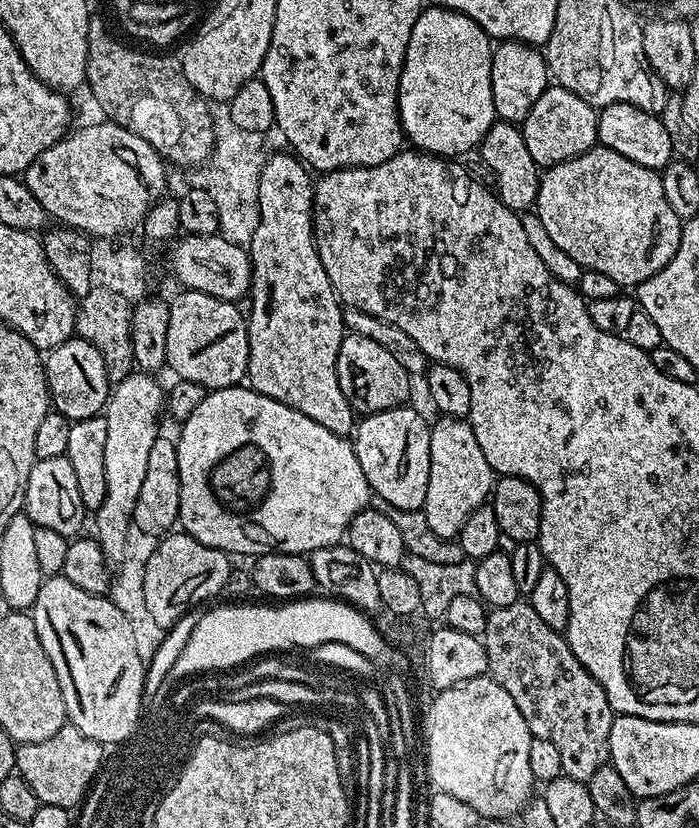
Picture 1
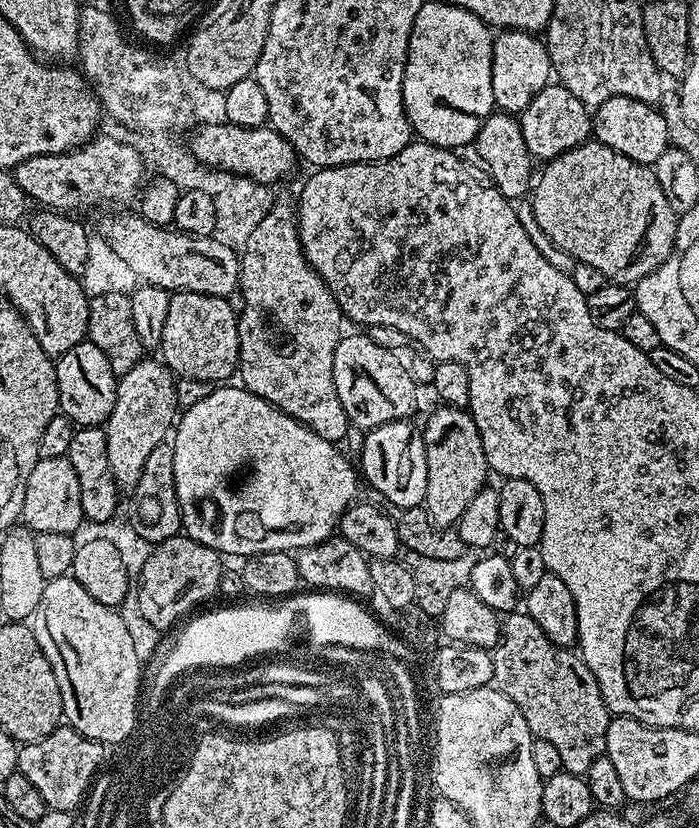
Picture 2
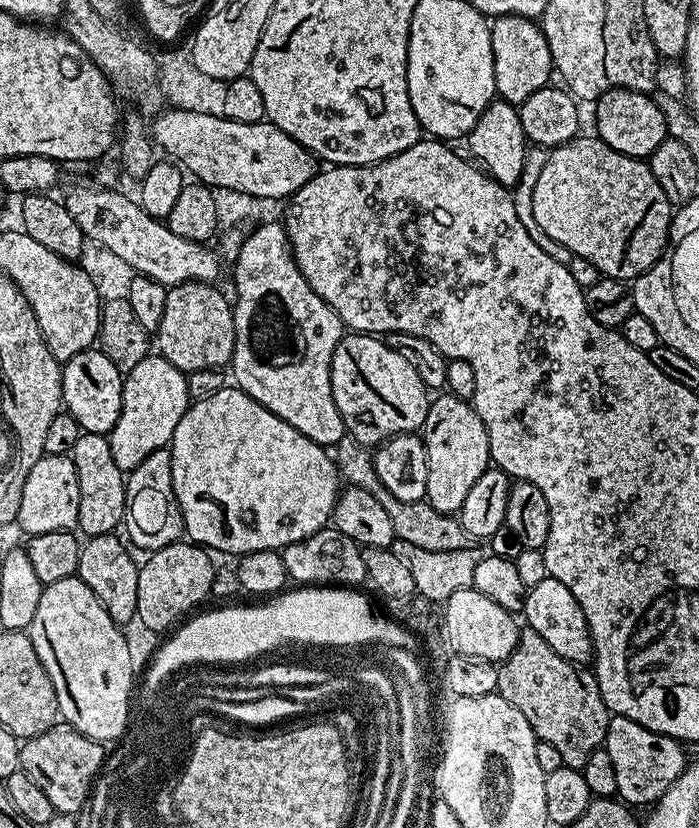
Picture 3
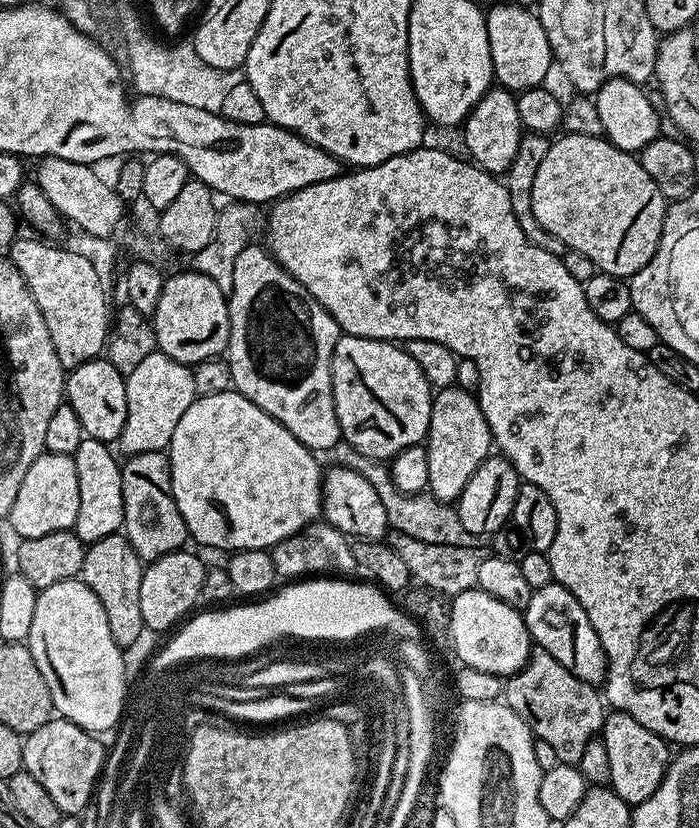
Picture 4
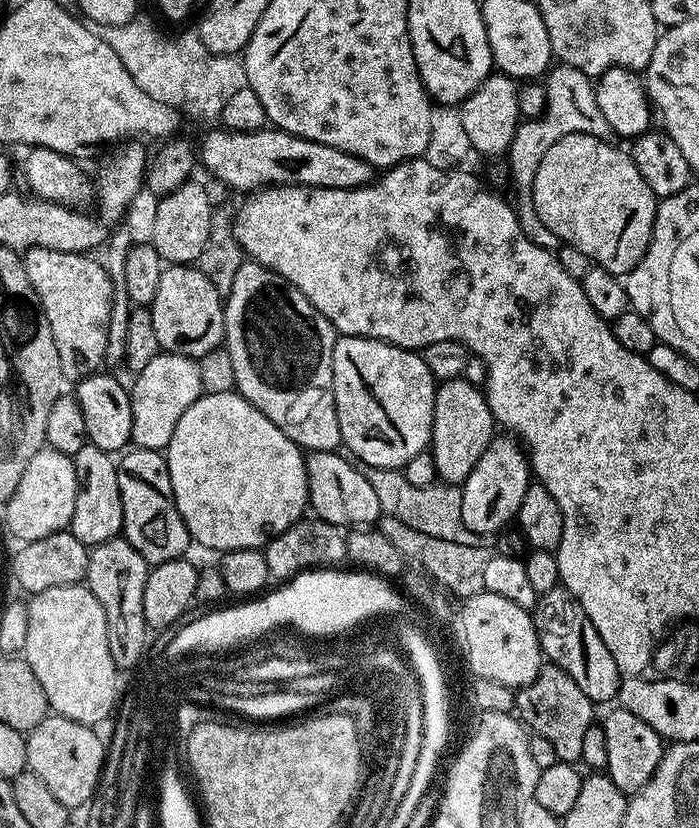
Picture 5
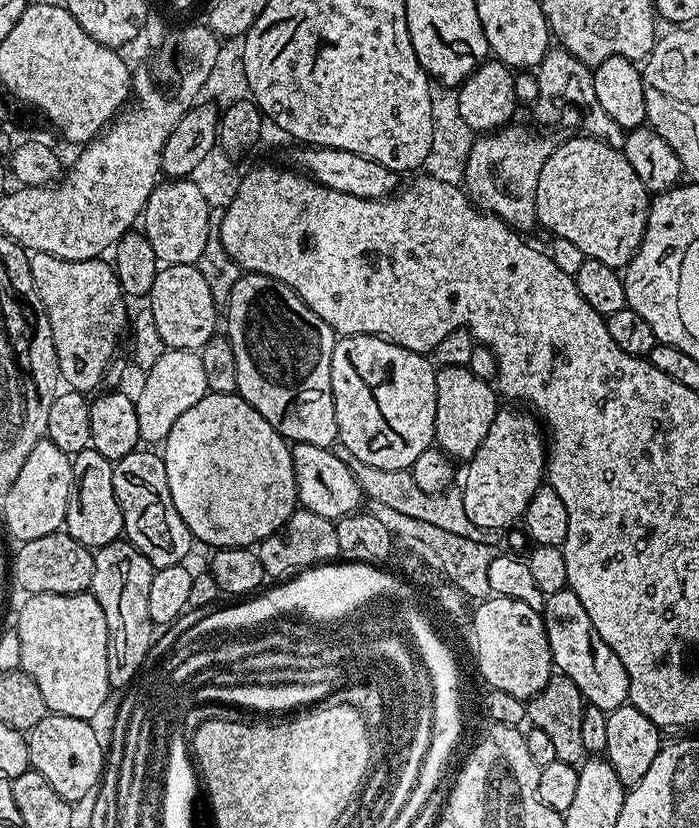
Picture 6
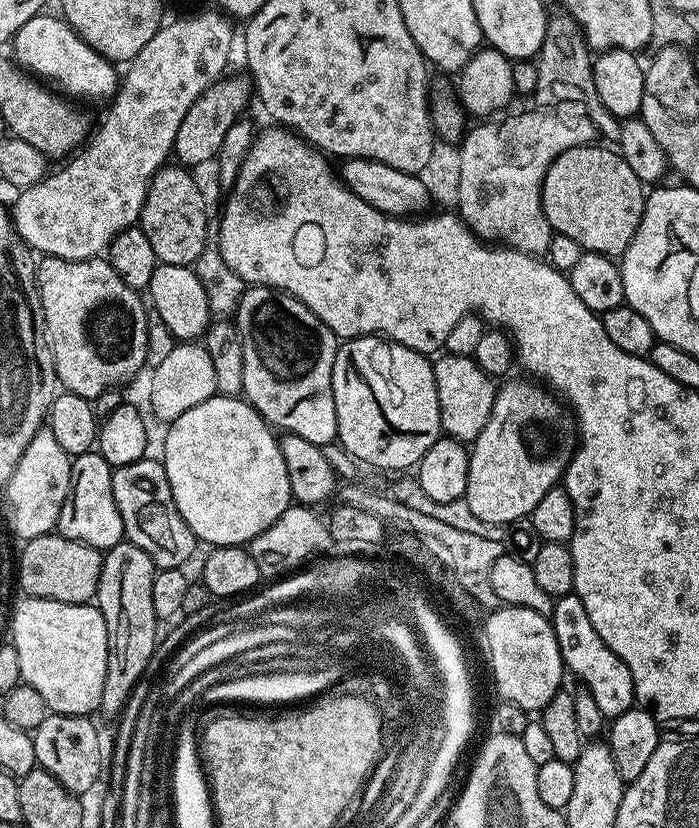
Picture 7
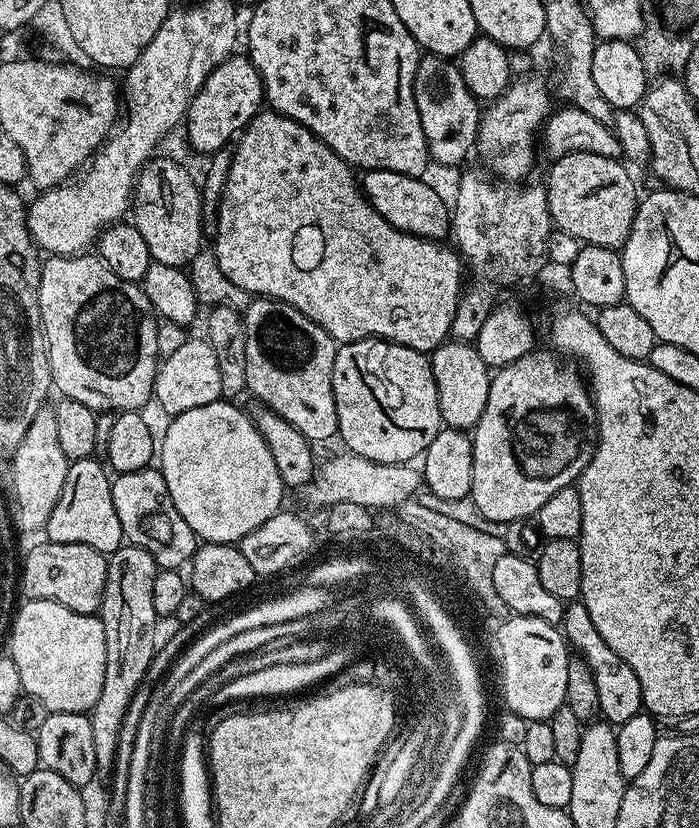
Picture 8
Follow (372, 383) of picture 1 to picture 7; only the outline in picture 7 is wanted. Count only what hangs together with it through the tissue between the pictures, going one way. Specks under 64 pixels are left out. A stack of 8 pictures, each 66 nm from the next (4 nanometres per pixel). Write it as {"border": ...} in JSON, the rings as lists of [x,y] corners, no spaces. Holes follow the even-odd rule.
{"border":[[[358,336],[354,340],[344,340],[336,349],[332,389],[334,390],[334,410],[336,411],[336,434],[338,443],[353,461],[372,468],[415,469],[422,454],[440,439],[440,407],[438,406],[438,386],[434,382],[433,361],[423,352],[415,352],[401,344],[393,344],[387,338]]]}

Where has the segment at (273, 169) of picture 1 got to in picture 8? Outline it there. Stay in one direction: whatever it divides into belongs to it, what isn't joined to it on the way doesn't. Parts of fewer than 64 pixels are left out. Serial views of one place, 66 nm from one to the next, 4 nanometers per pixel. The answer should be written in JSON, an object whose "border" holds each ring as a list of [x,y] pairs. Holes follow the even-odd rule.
{"border":[[[271,296],[254,298],[243,313],[244,329],[246,330],[246,382],[247,391],[257,396],[263,407],[269,408],[274,414],[286,418],[290,426],[294,426],[308,440],[319,442],[337,435],[336,403],[334,402],[334,358],[336,357],[337,341],[333,340],[322,326],[310,322],[302,310],[290,306],[281,300],[273,300]]]}

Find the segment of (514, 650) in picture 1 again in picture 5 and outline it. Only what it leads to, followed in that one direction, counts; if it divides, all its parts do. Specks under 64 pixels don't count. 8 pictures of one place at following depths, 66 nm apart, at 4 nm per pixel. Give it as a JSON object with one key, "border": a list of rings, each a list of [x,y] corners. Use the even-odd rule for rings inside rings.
{"border":[[[553,663],[541,668],[534,682],[515,693],[515,711],[525,729],[547,738],[553,744],[554,754],[559,763],[576,764],[579,761],[586,730],[594,722],[594,705],[590,698],[586,698],[586,694],[582,694],[578,682],[574,682],[574,678],[566,674],[566,670]]]}

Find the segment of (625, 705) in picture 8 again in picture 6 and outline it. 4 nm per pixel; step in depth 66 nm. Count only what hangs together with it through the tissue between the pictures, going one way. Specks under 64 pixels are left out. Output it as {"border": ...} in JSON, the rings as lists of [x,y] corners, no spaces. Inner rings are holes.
{"border":[[[565,586],[557,593],[545,595],[542,615],[555,671],[570,678],[585,701],[598,706],[598,710],[609,713],[628,703],[630,678],[626,666],[622,666],[622,658],[602,642],[602,634],[594,630],[594,622],[590,622],[590,614],[586,614],[582,602],[578,602],[578,594]]]}

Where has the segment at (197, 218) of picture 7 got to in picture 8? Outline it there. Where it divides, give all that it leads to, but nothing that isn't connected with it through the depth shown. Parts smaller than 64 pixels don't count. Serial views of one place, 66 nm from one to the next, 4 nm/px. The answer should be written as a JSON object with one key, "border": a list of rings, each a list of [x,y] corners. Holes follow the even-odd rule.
{"border":[[[160,159],[149,160],[136,177],[130,220],[138,234],[142,234],[155,263],[184,268],[202,251],[200,240],[205,239],[201,224],[201,189],[182,165]]]}

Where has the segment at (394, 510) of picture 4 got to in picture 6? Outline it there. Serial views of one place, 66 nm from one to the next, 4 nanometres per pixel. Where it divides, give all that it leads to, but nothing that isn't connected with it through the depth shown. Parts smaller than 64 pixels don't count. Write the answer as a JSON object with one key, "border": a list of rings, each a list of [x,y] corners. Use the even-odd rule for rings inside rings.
{"border":[[[337,443],[334,451],[336,457],[348,467],[350,474],[354,474],[361,493],[368,500],[383,502],[384,505],[406,514],[406,518],[417,516],[422,522],[430,522],[430,526],[438,526],[438,530],[446,530],[449,534],[458,534],[461,538],[470,538],[470,542],[486,542],[493,546],[499,545],[499,540],[501,543],[502,536],[499,531],[474,526],[474,522],[470,522],[470,518],[466,514],[463,491],[449,490],[438,494],[417,492],[414,478],[409,469],[378,470],[374,466],[369,466],[367,462],[362,462],[362,458],[354,458],[354,454],[350,454],[350,450],[346,450],[346,446],[342,443]]]}

